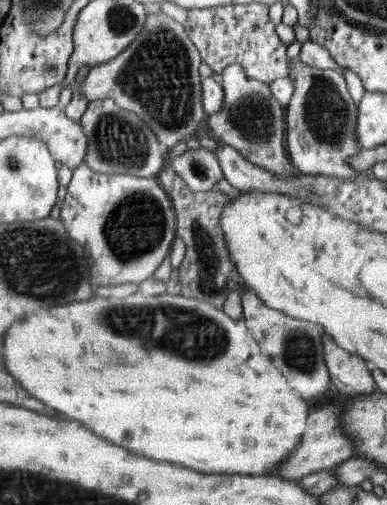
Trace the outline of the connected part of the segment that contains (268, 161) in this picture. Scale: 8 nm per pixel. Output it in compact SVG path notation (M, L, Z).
M230 64L220 73L224 91L224 106L218 114L210 114L208 132L214 132L221 142L238 149L246 160L268 169L280 177L300 173L284 154L284 106L272 96L270 84L254 80L240 64Z

